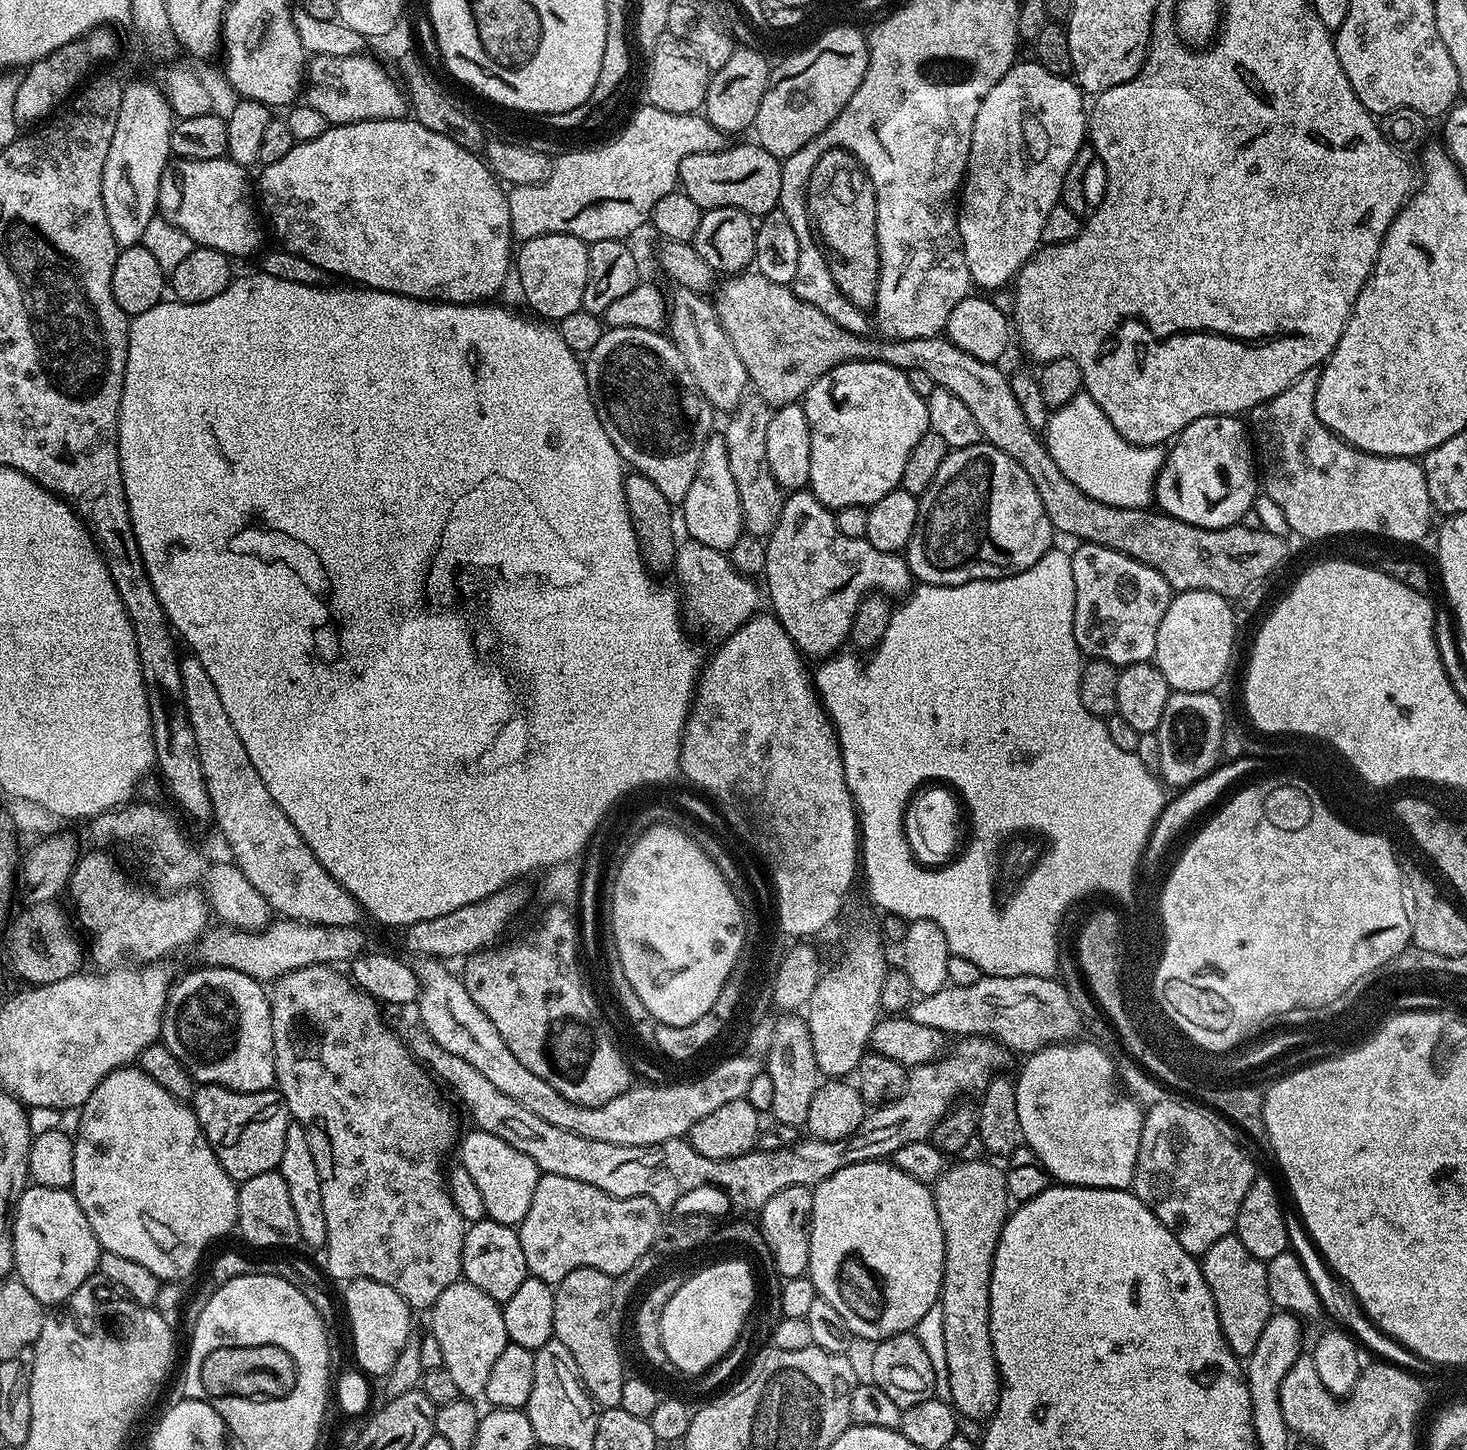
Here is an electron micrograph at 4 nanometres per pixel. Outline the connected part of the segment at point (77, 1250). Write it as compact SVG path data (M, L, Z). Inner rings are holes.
M39 1186L25 1187L16 1204L12 1217L12 1249L14 1250L15 1275L45 1306L60 1306L60 1303L71 1301L74 1290L82 1286L97 1271L102 1251L98 1238L86 1222L86 1214L78 1206L76 1197L71 1191L62 1188L41 1188Z

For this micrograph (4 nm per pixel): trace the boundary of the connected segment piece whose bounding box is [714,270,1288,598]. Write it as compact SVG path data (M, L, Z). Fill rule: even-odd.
M755 270L721 279L714 292L714 305L721 326L746 368L751 387L772 406L803 401L822 374L847 360L881 360L906 373L923 370L934 378L937 388L950 390L969 408L987 443L1002 450L1002 454L1010 454L1030 474L1030 482L1034 482L1034 490L1038 490L1038 498L1042 498L1042 506L1046 506L1046 514L1057 533L1065 532L1073 536L1073 541L1101 544L1141 560L1166 578L1173 593L1213 592L1235 598L1259 579L1271 577L1272 571L1288 556L1285 537L1265 532L1260 526L1203 528L1151 507L1119 508L1096 501L1058 470L1058 462L1048 452L1041 433L1026 422L1006 372L996 364L974 358L974 354L966 354L947 335L889 340L851 332L822 314L818 306L798 298L789 285L770 282L770 278Z

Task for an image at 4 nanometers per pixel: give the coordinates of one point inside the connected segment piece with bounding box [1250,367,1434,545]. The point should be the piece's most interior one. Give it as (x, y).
(1326, 487)

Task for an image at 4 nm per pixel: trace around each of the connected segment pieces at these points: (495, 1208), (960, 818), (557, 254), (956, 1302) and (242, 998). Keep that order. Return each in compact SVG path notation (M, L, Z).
M471 1131L465 1136L463 1133L459 1141L458 1163L478 1185L487 1219L509 1226L520 1225L526 1218L526 1210L530 1210L530 1201L534 1198L534 1186L538 1186L542 1175L540 1168L534 1162L534 1158L522 1154L522 1150L514 1150L510 1142L502 1142L502 1138L494 1138L494 1134L489 1132Z
M928 775L922 794L906 797L904 816L900 819L900 836L904 836L904 848L908 848L912 868L932 872L932 876L936 864L944 864L944 856L952 848L952 842L964 844L970 840L970 802L964 804L964 808L948 808L948 804L956 804L956 800L952 800L953 787L946 786L946 780L939 784L934 776Z
M542 234L525 240L514 256L514 276L520 279L525 302L541 321L562 321L584 307L582 294L588 277L588 244L570 234Z
M964 1160L961 1164L945 1167L944 1173L936 1179L934 1185L934 1195L936 1198L936 1209L938 1210L938 1218L942 1222L942 1234L946 1242L946 1258L944 1259L944 1281L942 1282L942 1290L938 1303L942 1306L942 1326L946 1334L946 1370L948 1371L948 1390L947 1395L950 1397L950 1403L961 1417L964 1416L968 1420L981 1420L987 1422L991 1420L992 1415L996 1412L997 1406L1000 1404L1000 1367L996 1364L996 1355L994 1354L994 1346L990 1338L990 1278L992 1277L992 1259L996 1253L998 1246L998 1238L1004 1229L1004 1221L1010 1215L1010 1197L1008 1195L1008 1187L1006 1186L1006 1178L1004 1177L1004 1168L999 1163L990 1162L987 1164L984 1160Z
M200 966L197 972L188 972L184 977L173 983L168 994L168 1005L164 1007L164 1027L162 1029L162 1043L186 1066L193 1081L200 1084L221 1084L224 1088L233 1088L236 1092L266 1092L275 1085L276 1071L274 1070L274 1034L272 1033L272 1006L269 993L261 981L253 976L242 974L238 970L229 968L213 968Z

